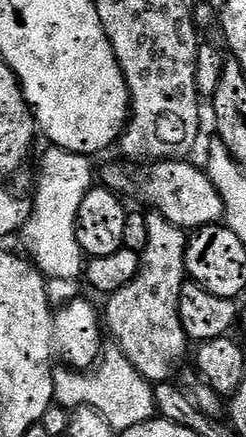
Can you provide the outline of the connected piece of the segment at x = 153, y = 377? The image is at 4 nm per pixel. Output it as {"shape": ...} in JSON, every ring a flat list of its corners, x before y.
{"shape":[[158,214,147,216,149,242,141,253,137,274,121,290,106,297,105,328,129,362,152,385,172,379,179,359,187,352,189,341,181,326,177,302,181,298,181,286,188,279,187,253,188,233]]}

